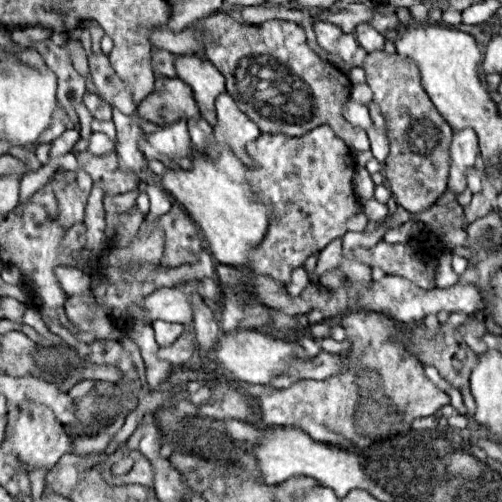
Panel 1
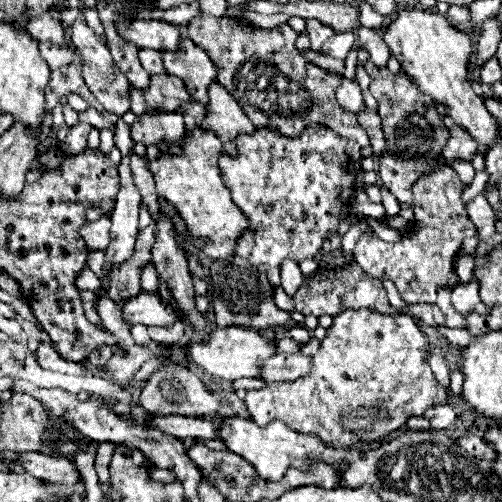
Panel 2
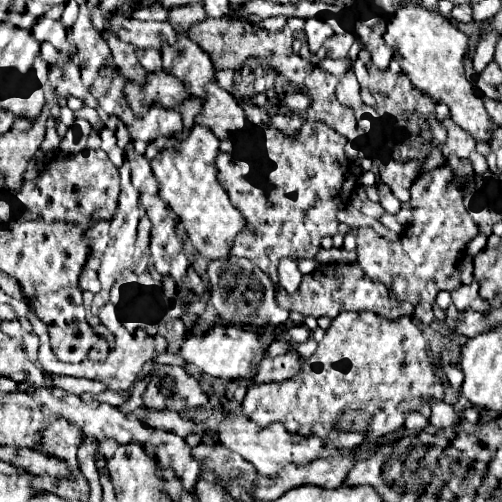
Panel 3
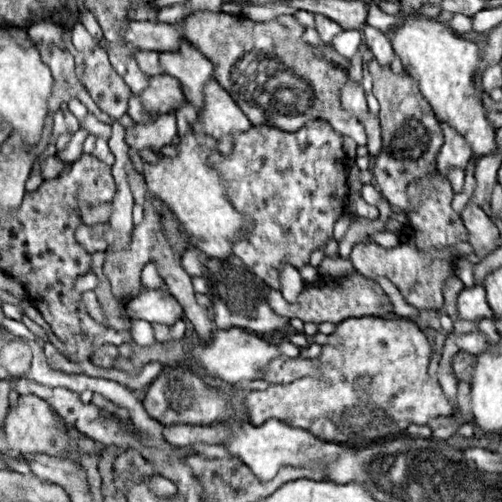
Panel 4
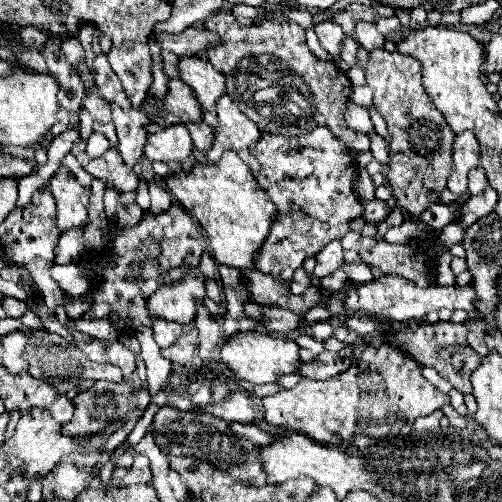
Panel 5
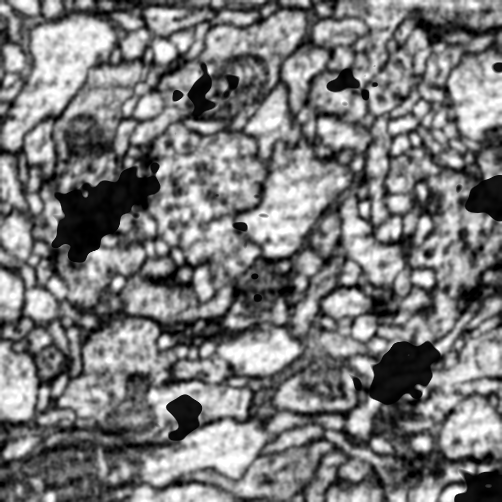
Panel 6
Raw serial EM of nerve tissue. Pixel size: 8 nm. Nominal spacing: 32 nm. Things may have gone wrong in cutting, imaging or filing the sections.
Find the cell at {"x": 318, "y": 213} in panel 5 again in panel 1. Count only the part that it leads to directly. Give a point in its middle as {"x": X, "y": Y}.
{"x": 309, "y": 180}

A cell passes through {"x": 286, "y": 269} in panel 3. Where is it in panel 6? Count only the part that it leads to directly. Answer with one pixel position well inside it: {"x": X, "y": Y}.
{"x": 201, "y": 284}

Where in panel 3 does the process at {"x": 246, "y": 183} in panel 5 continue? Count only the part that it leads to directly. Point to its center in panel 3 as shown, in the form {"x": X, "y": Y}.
{"x": 187, "y": 176}

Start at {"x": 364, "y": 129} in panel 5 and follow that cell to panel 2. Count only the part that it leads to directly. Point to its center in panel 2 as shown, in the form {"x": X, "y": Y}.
{"x": 349, "y": 96}

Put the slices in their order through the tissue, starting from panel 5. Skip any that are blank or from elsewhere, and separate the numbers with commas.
5, 1, 6, 4, 2, 3

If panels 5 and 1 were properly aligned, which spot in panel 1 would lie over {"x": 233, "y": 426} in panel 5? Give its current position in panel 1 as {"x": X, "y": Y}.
{"x": 233, "y": 426}

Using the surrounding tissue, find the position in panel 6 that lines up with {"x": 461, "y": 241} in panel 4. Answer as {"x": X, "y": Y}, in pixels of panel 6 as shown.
{"x": 38, "y": 243}

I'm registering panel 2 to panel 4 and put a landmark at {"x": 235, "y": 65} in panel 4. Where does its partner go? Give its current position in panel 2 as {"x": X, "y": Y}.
{"x": 238, "y": 69}

